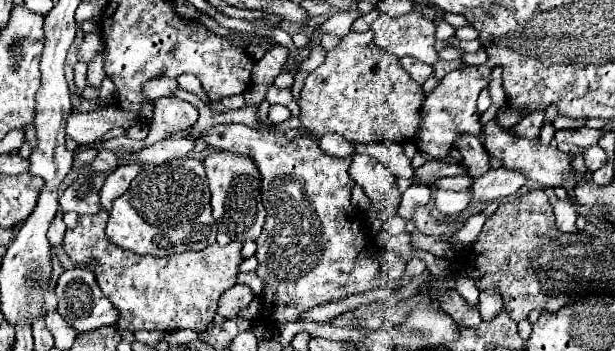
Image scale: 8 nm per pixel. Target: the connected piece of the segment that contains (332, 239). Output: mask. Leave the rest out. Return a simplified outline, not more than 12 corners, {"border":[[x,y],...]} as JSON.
{"border":[[213,125],[255,159],[271,327],[385,285],[351,157]]}

